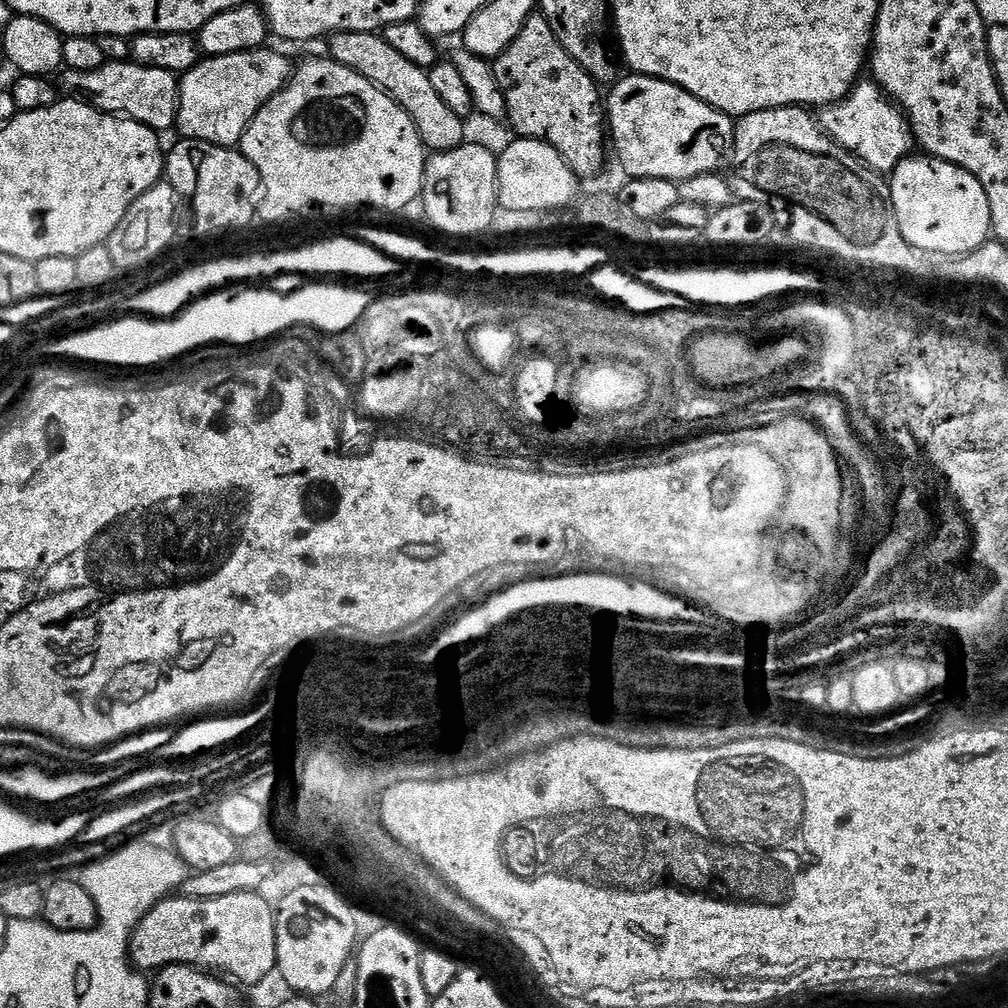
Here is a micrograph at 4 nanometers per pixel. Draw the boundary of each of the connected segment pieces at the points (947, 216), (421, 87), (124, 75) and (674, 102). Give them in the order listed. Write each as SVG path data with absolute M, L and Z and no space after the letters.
M905 157L897 163L888 178L888 201L892 220L899 228L902 238L917 251L944 256L964 255L980 248L989 241L992 226L989 199L982 184L969 171L962 170L953 163L921 157Z
M333 32L327 37L327 55L342 66L354 70L362 78L366 78L375 88L381 88L414 122L418 134L422 138L425 149L429 153L449 152L464 143L464 120L442 98L434 86L430 86L430 78L425 69L414 65L404 54L400 54L383 35L375 32Z
M106 62L98 70L89 72L65 71L59 77L59 87L64 87L65 97L81 100L100 112L115 114L121 118L137 120L158 134L176 128L176 110L180 105L180 85L177 73L154 70L135 62L112 64Z
M628 74L628 77L617 79L611 85L610 91L606 96L606 128L610 133L610 144L616 147L616 156L620 159L620 164L624 167L624 176L628 178L662 178L663 180L683 181L696 178L700 175L708 173L715 173L717 171L720 159L724 156L724 147L729 147L730 141L733 139L733 117L728 116L725 112L718 111L717 108L711 106L700 100L696 96L691 96L684 88L679 88L676 84L671 84L665 80L655 80L653 76L642 76L639 74Z

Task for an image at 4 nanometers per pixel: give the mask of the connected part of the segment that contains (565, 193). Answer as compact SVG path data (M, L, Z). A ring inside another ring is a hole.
M516 138L513 144L498 156L496 194L499 207L504 212L550 212L567 209L573 203L572 194L576 184L578 185L578 178L566 166L558 150L541 140Z

